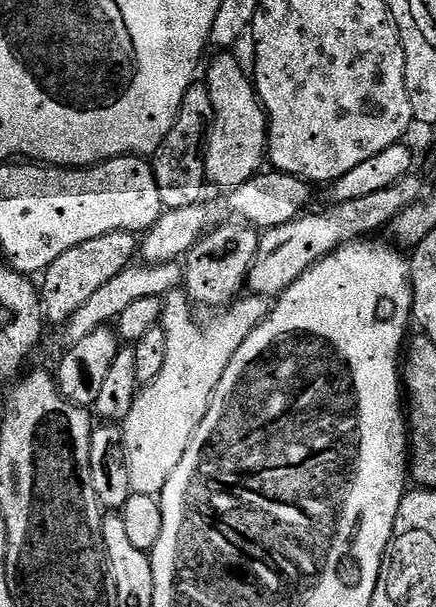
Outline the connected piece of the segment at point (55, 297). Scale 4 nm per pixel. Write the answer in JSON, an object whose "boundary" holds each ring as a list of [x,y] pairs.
{"boundary":[[[112,231],[100,239],[80,243],[72,251],[64,251],[60,259],[52,262],[44,271],[40,281],[40,296],[44,317],[51,326],[65,326],[70,317],[80,310],[104,283],[116,279],[135,260],[140,249],[140,241],[135,234],[124,231]]]}

